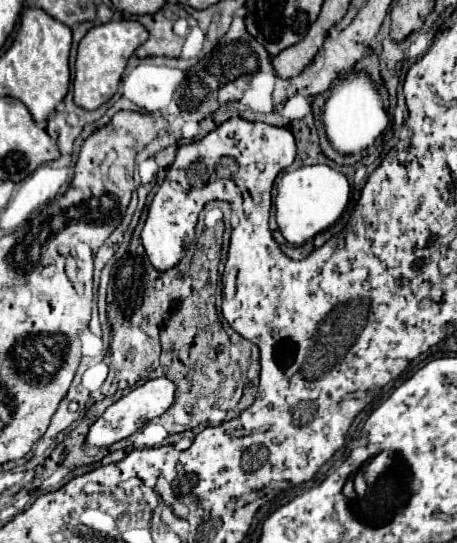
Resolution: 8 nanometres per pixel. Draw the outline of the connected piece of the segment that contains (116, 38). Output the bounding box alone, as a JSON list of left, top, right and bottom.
[74,19,148,111]

